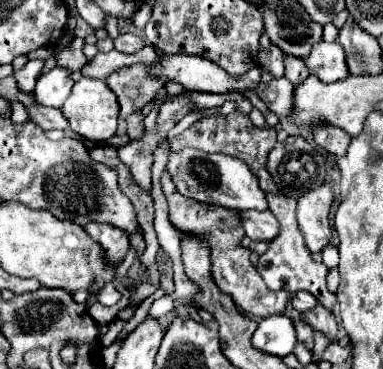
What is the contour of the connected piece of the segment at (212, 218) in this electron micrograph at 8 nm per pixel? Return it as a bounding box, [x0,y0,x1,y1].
[161,170,289,318]

